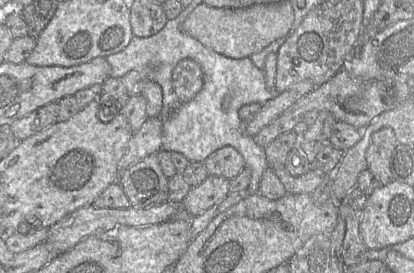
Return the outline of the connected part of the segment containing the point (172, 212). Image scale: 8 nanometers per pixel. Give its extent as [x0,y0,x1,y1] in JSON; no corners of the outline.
[45,202,183,257]

